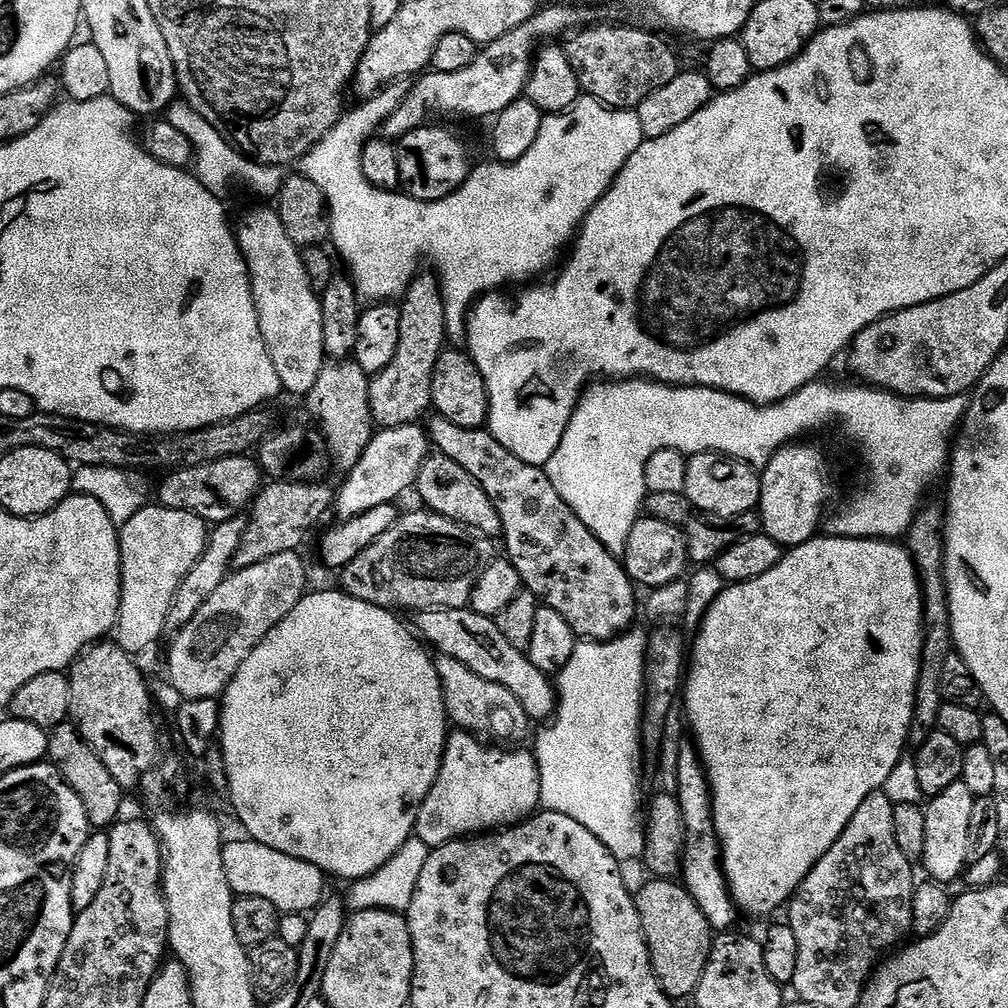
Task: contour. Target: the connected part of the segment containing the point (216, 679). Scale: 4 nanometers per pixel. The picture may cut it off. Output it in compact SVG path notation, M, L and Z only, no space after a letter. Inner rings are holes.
M299 551L274 554L266 558L266 562L258 562L258 566L235 569L215 594L206 598L206 606L186 622L182 631L171 637L168 680L180 698L223 697L234 674L238 674L238 666L250 658L250 650L254 650L306 595L308 572L300 555Z

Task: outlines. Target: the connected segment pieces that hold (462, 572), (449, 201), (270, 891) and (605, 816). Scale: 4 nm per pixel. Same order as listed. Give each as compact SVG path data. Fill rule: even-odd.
M405 511L395 526L378 538L378 542L366 546L366 550L362 550L354 562L347 564L339 573L339 587L362 602L389 610L409 608L412 614L431 612L438 608L469 607L474 586L478 586L478 578L482 578L482 570L486 570L494 558L493 541L436 512L419 511Z
M395 80L378 94L360 102L353 112L352 109L345 111L337 124L299 160L298 172L322 190L330 217L330 240L332 236L338 256L340 251L339 259L348 263L346 272L356 288L357 297L364 302L395 301L403 297L421 271L420 260L432 260L444 299L449 337L453 341L463 341L468 313L481 296L507 289L507 284L523 285L528 282L523 280L542 275L556 259L561 259L565 249L575 241L590 210L605 196L616 175L626 166L630 154L634 154L644 141L642 122L638 122L635 111L613 110L599 104L593 96L581 95L567 112L543 117L538 138L522 158L512 164L477 163L468 181L454 190L454 194L434 202L422 202L405 196L400 190L378 190L370 186L366 174L362 174L365 144L383 129L390 114L406 102L409 87L408 80Z
M251 838L227 841L222 850L222 866L226 870L226 882L236 896L266 898L282 914L311 913L325 899L326 877L318 866L302 862L302 858L290 858L270 846Z
M628 630L614 639L601 642L599 640L580 640L577 643L574 654L570 654L570 662L555 677L556 685L556 714L543 725L544 728L536 736L536 748L534 755L538 774L540 775L540 808L546 812L566 814L566 818L574 818L574 822L586 826L610 854L614 854L617 860L639 861L644 854L644 828L642 827L642 804L640 808L640 756L642 757L642 741L640 738L640 721L644 710L644 659L648 653L648 636L645 633Z

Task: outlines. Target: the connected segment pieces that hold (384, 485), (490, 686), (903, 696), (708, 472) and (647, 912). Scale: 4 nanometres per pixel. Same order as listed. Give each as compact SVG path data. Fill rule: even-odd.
M419 423L398 426L397 428L386 428L377 431L372 437L372 441L366 446L362 458L354 467L347 469L344 485L340 492L334 496L334 512L340 520L349 520L358 514L366 514L366 510L374 510L374 506L386 506L387 504L399 501L399 496L404 491L411 489L418 478L418 470L422 470L424 460L430 454L430 441L427 431Z
M437 655L435 662L438 678L442 682L448 718L457 729L500 746L512 746L515 745L512 744L515 740L527 738L530 721L526 710L522 710L522 702L518 702L518 698L514 698L514 694L510 694L506 686L498 686L498 682L486 682L486 678L478 678L478 674L474 674L470 666L458 662L458 658Z
M817 534L811 540L800 544L797 548L790 548L785 551L784 556L774 566L774 570L769 570L767 574L762 574L762 578L747 580L741 584L728 584L724 591L718 594L717 600L710 606L708 613L701 622L698 631L695 633L696 641L690 644L690 663L686 668L686 683L682 688L682 697L687 707L687 727L694 737L696 750L700 754L700 760L704 763L704 769L708 772L708 785L712 788L712 809L714 810L714 822L716 823L716 837L720 840L720 850L722 853L722 863L724 865L724 878L728 881L728 890L732 894L732 901L737 909L748 916L768 916L771 912L776 912L785 907L800 889L800 884L810 874L810 870L838 842L842 830L854 818L858 806L866 802L870 794L883 789L886 778L890 778L894 766L906 755L906 749L910 744L910 733L912 731L912 715L916 705L916 683L920 673L920 655L924 649L924 595L920 592L920 579L916 577L916 567L910 558L907 547L903 543L891 540L867 540L866 538L842 538L831 534Z
M697 452L688 456L683 493L697 513L720 522L732 522L728 520L736 520L747 512L757 511L760 502L760 472L746 462L725 456L722 452Z
M652 878L649 881L635 893L636 909L658 982L665 994L679 1002L683 996L691 997L698 982L702 982L706 962L712 953L714 929L683 883L672 878Z

